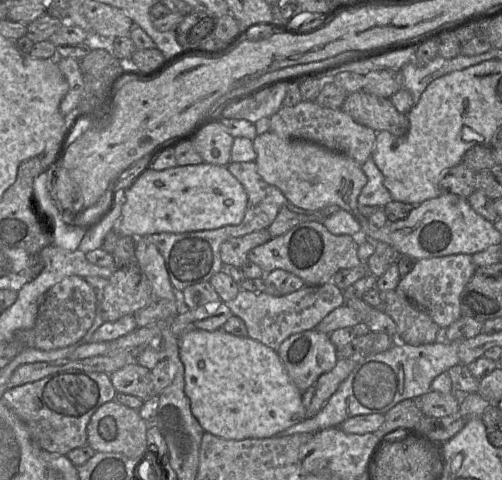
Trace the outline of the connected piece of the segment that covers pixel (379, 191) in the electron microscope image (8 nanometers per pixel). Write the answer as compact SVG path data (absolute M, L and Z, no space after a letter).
M371 157L361 165L361 169L367 177L367 183L359 194L358 204L383 208L387 203L393 201L384 186L383 175Z

